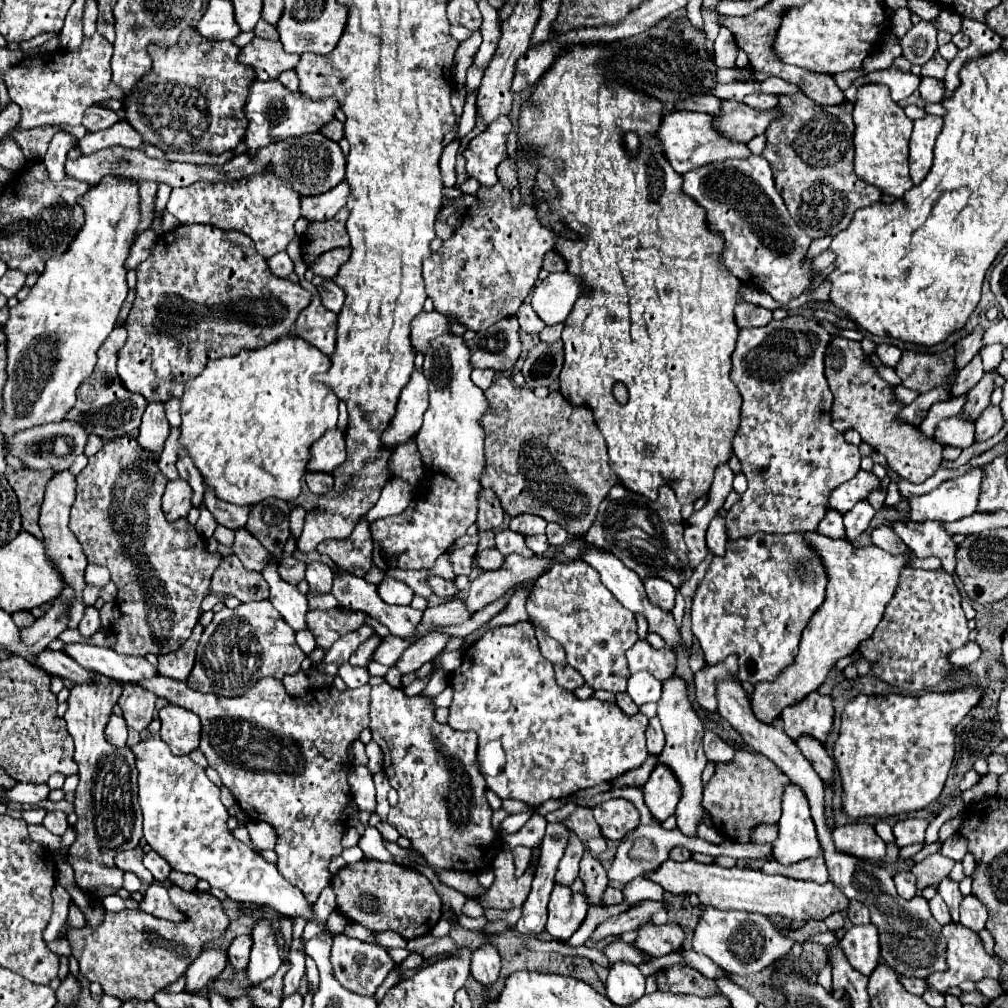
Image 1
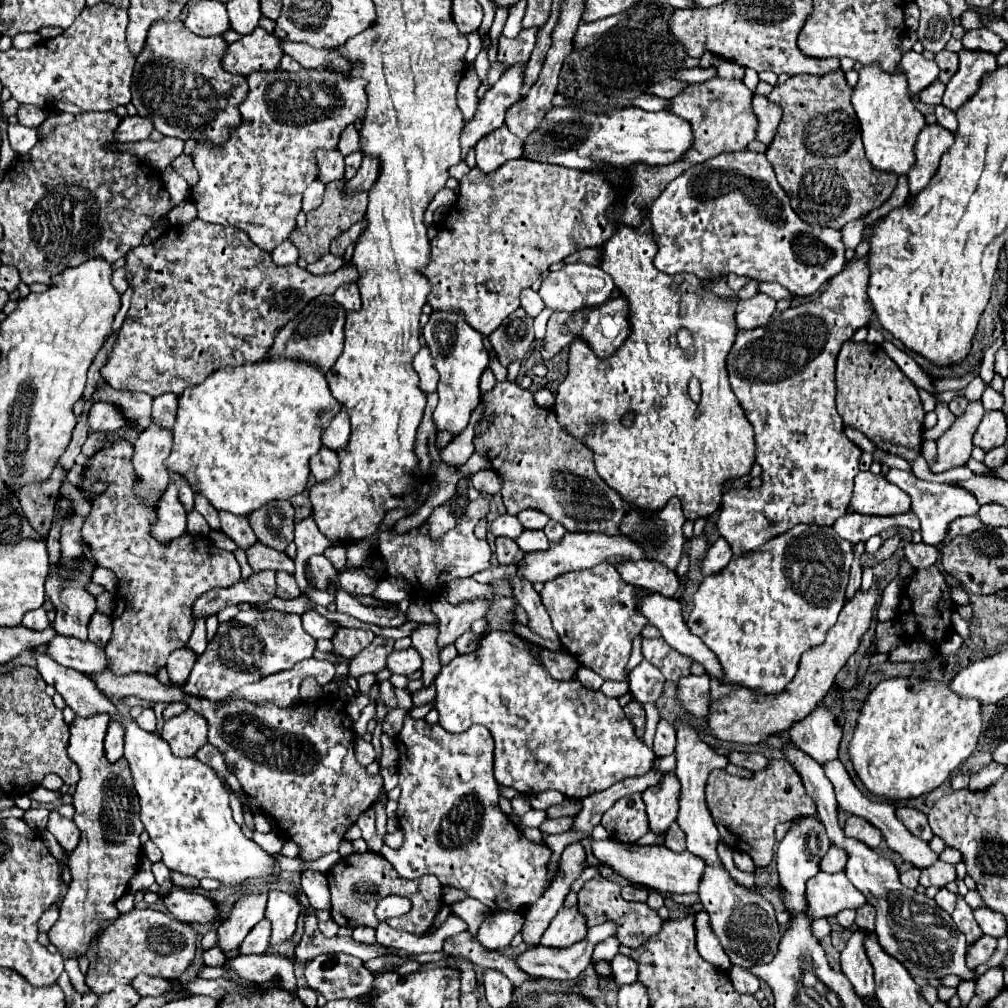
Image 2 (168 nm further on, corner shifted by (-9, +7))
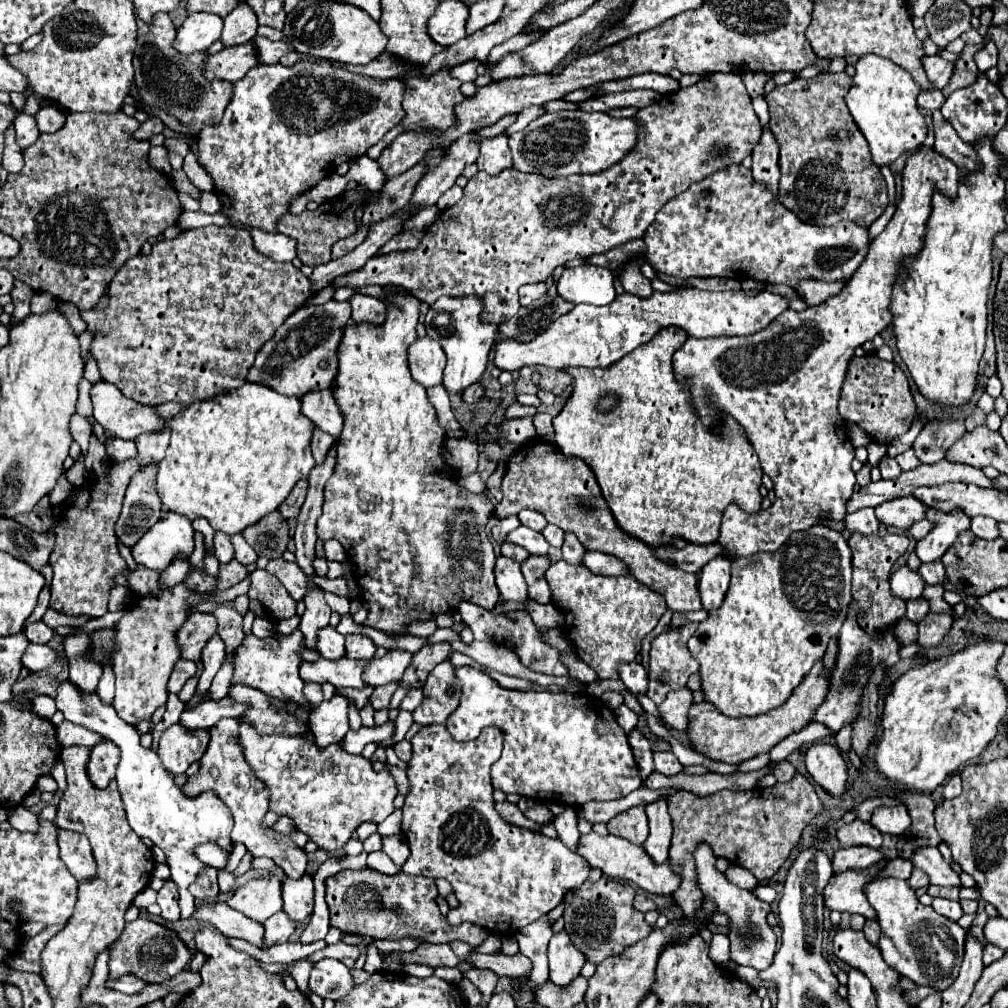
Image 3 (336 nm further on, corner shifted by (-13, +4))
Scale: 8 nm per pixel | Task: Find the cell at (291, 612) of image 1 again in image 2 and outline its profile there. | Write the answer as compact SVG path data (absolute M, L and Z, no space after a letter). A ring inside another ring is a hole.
M307 612L301 616L303 618L303 628L315 638L315 640L321 640L321 638L327 638L331 640L337 632L337 628L323 616L319 616L317 612Z

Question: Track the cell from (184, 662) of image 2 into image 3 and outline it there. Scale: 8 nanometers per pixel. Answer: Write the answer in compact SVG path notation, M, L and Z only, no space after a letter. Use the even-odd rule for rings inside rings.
M179 659L179 661L175 663L175 667L173 667L173 673L171 673L171 679L169 679L167 689L169 689L171 693L179 693L179 691L183 689L185 681L187 681L189 677L193 677L193 675L195 675L195 663L189 661L189 659Z

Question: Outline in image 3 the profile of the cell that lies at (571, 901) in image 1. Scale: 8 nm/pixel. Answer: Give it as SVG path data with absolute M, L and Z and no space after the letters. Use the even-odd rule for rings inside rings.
M559 931L549 941L549 979L555 985L567 985L575 979L585 963L583 953L571 943L567 931Z

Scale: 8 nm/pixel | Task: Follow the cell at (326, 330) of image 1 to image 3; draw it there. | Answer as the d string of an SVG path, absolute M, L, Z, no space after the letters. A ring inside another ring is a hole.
M327 301L323 305L305 305L303 309L299 309L297 313L293 313L281 327L279 331L273 335L271 341L267 341L261 351L257 353L257 359L247 375L249 381L253 383L263 383L283 395L305 395L307 391L321 391L321 389L329 389L335 381L337 375L337 347L341 343L343 337L343 329L347 327L347 323L351 321L351 305L347 301Z

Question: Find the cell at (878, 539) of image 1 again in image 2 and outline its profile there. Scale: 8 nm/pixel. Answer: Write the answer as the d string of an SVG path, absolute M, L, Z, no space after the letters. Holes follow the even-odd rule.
M907 542L905 544L905 558L911 562L911 566L915 570L933 566L937 562L937 556L939 556L939 550L935 546L925 546L923 542L919 542L919 544Z

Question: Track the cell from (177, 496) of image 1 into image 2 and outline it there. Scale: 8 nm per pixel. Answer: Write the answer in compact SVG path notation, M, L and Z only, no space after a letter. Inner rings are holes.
M171 482L163 492L155 512L155 522L151 524L151 536L159 544L169 544L175 538L181 538L187 532L187 512L177 498L177 484Z

